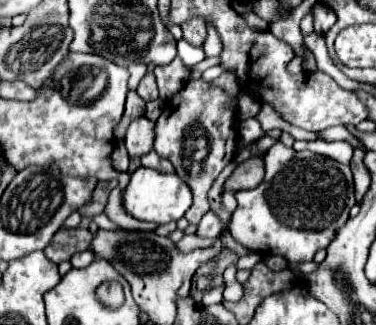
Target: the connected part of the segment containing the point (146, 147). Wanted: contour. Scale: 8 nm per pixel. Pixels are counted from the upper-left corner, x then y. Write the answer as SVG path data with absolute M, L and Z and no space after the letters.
M137 117L131 121L125 135L125 145L131 157L141 157L153 149L153 139L155 139L153 127L155 123L149 121L147 117Z

